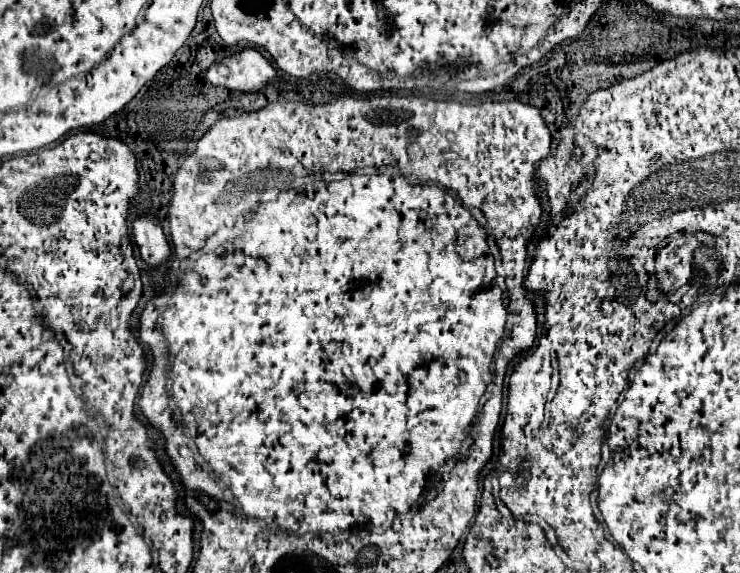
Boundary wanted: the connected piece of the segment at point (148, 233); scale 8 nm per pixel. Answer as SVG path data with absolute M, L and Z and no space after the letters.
M145 214L139 220L135 220L133 222L133 238L135 238L135 244L139 246L141 258L151 268L159 268L169 260L171 248L165 240L165 234L163 234L159 222L155 220L155 216Z

